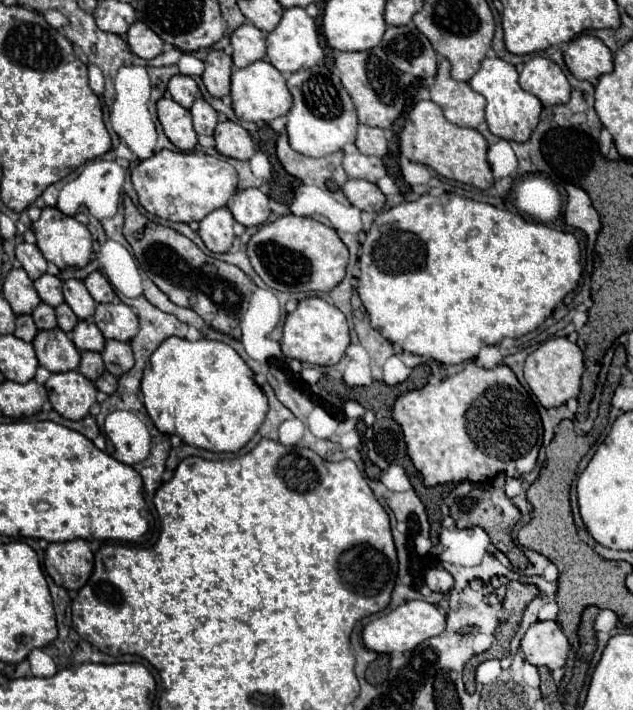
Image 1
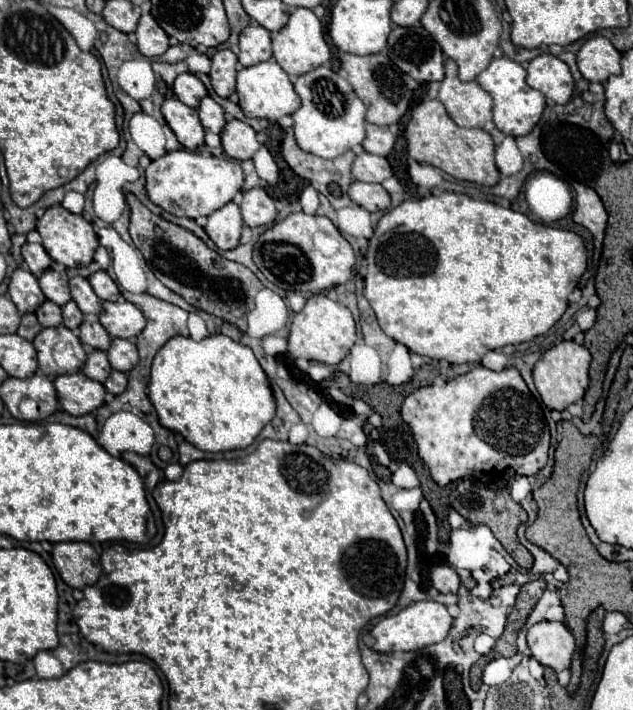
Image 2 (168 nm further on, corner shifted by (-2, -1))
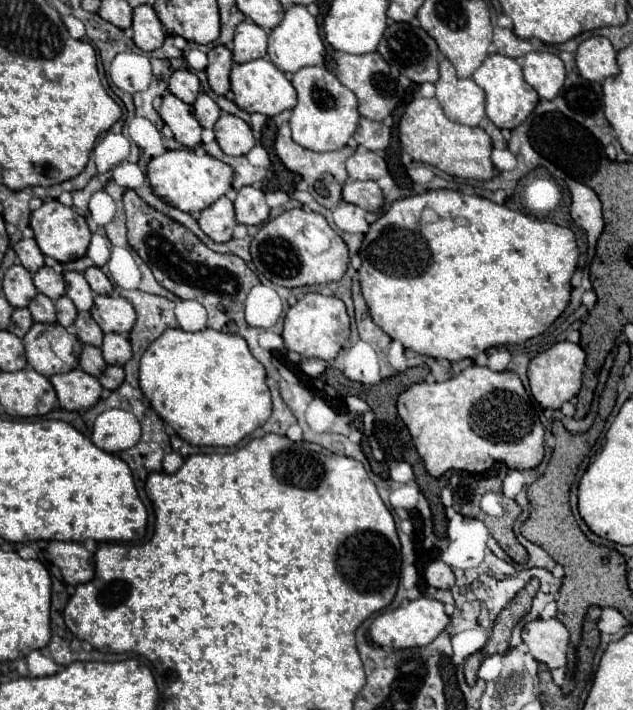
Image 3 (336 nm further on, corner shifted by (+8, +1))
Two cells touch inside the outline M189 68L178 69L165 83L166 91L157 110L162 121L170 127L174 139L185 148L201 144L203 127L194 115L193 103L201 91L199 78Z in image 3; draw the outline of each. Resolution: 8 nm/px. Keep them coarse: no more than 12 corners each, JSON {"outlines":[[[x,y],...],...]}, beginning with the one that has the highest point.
{"outlines":[[[178,69],[166,91],[193,105],[201,83],[193,70]],[[163,92],[162,121],[185,148],[201,144],[193,105]]]}

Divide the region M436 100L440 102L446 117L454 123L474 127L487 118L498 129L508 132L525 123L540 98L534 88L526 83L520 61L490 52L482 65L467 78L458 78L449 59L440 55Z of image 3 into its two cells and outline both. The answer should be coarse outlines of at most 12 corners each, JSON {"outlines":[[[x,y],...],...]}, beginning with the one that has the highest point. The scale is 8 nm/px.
{"outlines":[[[490,52],[471,79],[487,119],[516,129],[540,100],[520,61]],[[439,56],[436,100],[454,123],[487,118],[484,91]]]}

